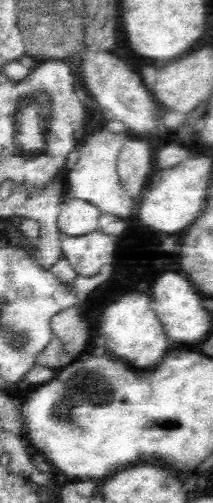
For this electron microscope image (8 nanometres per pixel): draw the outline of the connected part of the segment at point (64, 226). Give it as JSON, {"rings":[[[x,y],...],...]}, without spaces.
{"rings":[[[70,198],[68,202],[60,202],[59,208],[56,224],[62,234],[72,237],[84,236],[98,229],[97,222],[101,213],[85,201]]]}

